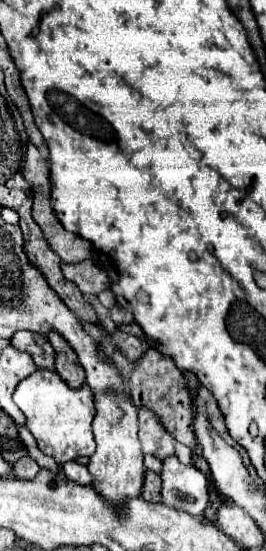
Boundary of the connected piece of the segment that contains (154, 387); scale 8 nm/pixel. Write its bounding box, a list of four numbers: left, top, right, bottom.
[129,349,197,449]

